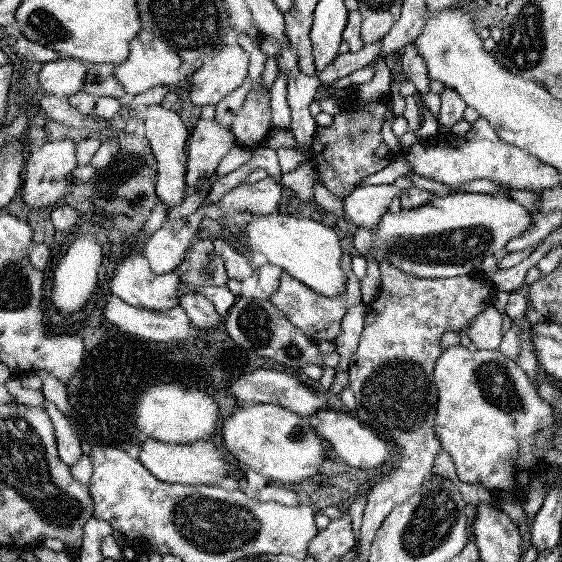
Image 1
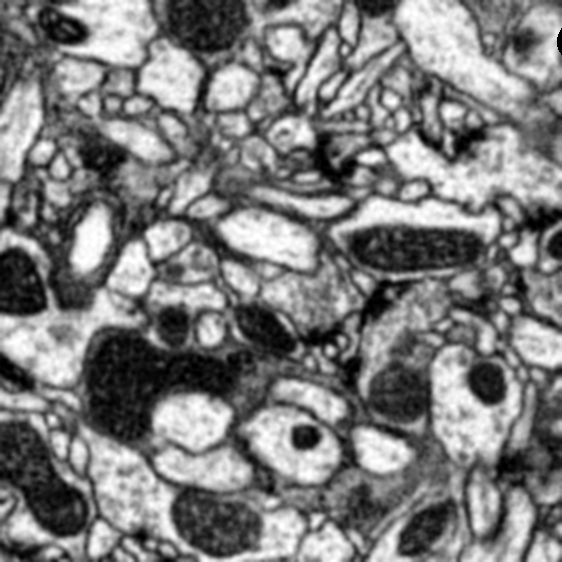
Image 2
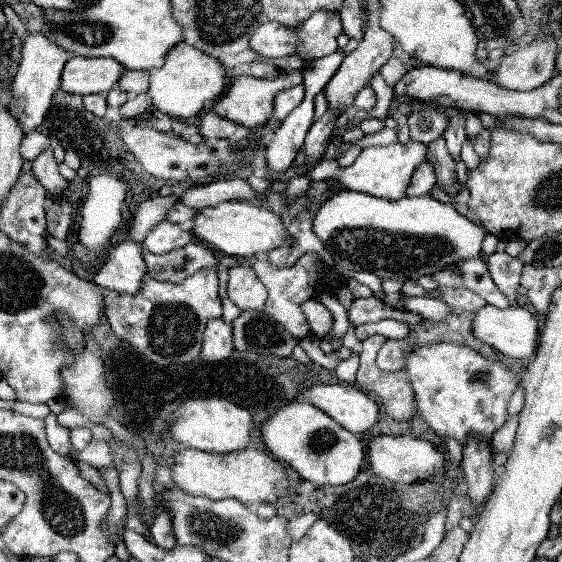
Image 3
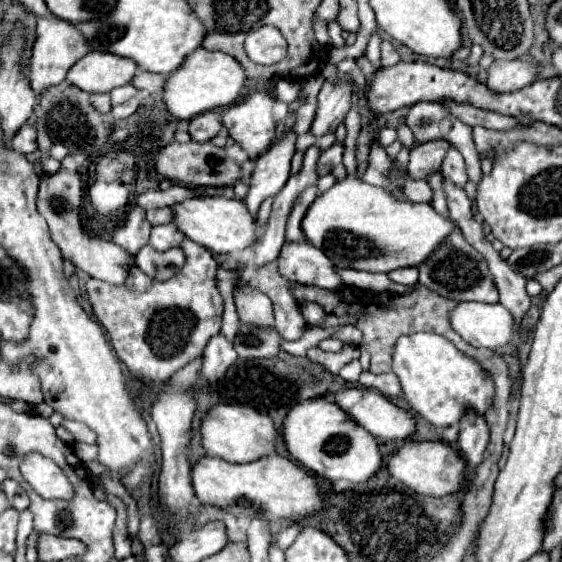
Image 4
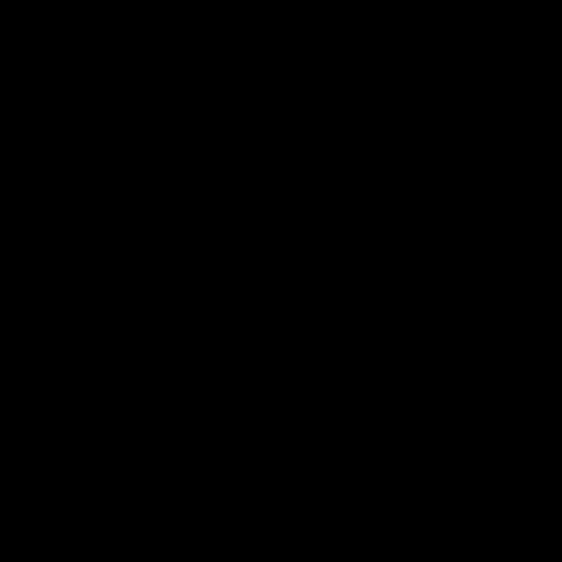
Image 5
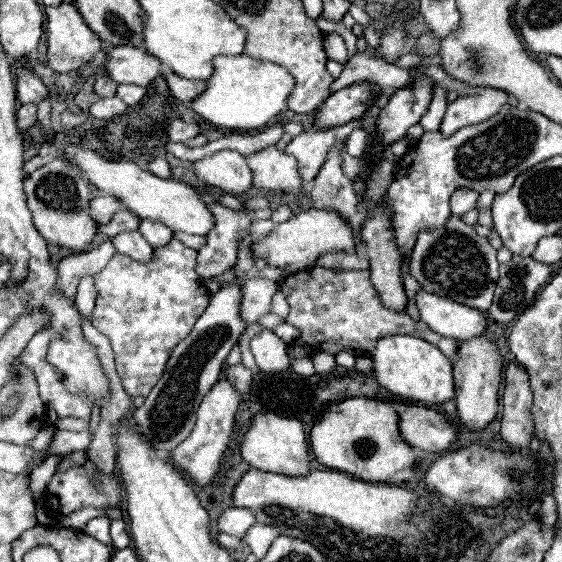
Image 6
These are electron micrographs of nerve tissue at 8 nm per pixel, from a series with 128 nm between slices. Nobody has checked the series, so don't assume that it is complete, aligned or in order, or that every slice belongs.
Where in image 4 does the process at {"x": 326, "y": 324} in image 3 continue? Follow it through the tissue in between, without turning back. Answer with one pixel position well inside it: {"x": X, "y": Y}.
{"x": 314, "y": 314}

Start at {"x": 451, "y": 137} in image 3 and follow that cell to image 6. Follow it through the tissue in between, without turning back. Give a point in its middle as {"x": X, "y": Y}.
{"x": 462, "y": 200}

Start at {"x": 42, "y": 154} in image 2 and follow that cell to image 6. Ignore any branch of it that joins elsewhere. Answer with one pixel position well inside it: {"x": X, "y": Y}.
{"x": 27, "y": 117}

